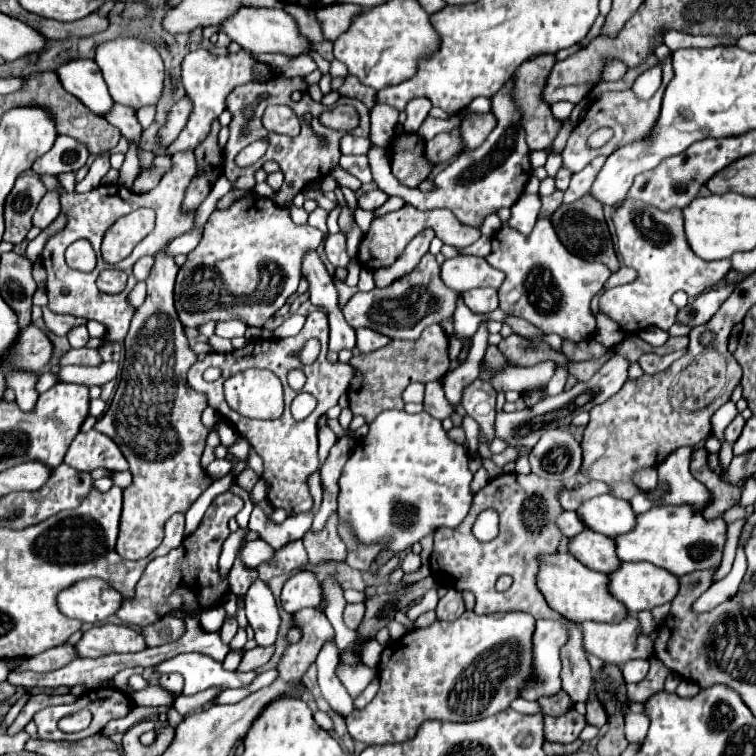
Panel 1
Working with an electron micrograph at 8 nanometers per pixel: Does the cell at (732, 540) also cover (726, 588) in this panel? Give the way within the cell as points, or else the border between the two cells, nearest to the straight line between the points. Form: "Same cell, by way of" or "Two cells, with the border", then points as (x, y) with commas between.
Two cells, with the border (714, 582), (724, 579), (731, 572), (739, 545)

